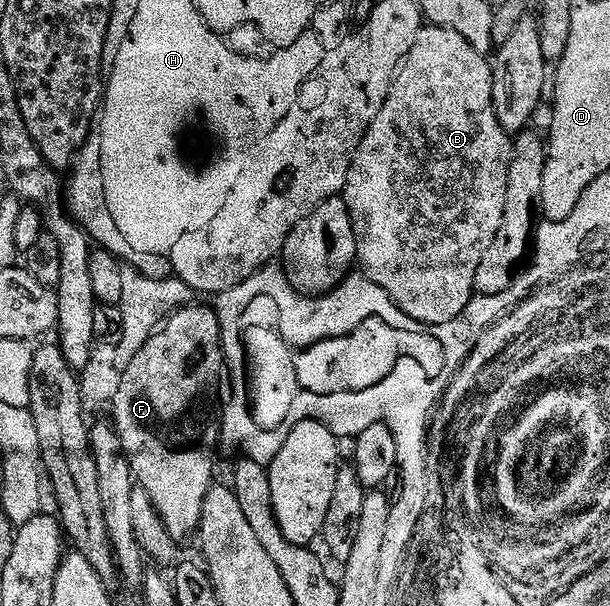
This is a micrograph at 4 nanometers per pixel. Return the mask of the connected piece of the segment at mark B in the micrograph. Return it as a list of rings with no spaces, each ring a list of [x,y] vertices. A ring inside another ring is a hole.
[[[423,25],[420,36],[416,36],[416,44],[410,46],[410,54],[402,63],[394,82],[390,85],[388,96],[384,100],[384,108],[380,108],[380,116],[372,120],[364,140],[354,157],[352,168],[348,172],[346,186],[341,197],[346,199],[346,207],[352,216],[352,228],[358,241],[357,265],[368,280],[372,280],[402,309],[412,320],[424,324],[448,324],[468,308],[470,299],[475,297],[474,281],[476,268],[480,268],[480,260],[484,260],[484,252],[496,240],[496,232],[500,232],[500,224],[504,220],[504,200],[508,200],[508,178],[512,168],[514,155],[514,138],[504,128],[500,128],[500,120],[496,120],[496,108],[492,96],[494,71],[489,57],[476,48],[460,32],[452,32],[443,26]]]

